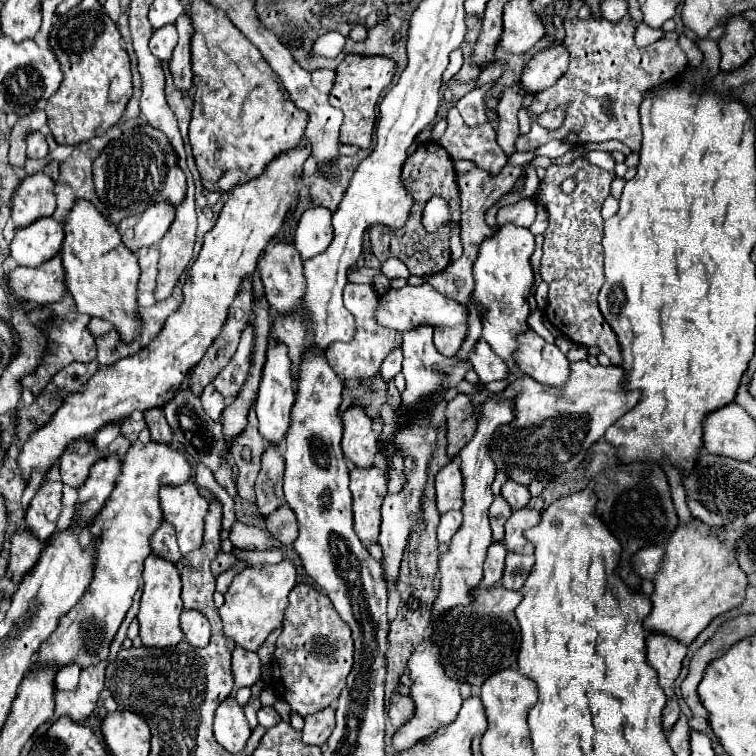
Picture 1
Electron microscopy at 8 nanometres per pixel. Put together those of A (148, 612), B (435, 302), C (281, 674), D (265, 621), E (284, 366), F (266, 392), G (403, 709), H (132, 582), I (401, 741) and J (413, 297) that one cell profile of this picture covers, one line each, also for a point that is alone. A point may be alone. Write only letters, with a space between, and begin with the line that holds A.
A
B J
C
D
E F
G
H
I

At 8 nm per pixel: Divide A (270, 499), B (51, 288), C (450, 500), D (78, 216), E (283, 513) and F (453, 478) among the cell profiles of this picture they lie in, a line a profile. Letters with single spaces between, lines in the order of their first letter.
A
B
C F
D
E

